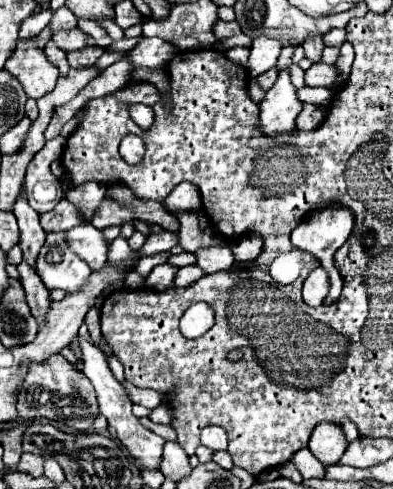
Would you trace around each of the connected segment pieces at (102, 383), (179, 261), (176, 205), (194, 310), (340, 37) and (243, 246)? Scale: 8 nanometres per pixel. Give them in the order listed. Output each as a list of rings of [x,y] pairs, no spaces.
[[[79,337],[79,347],[81,347],[81,359],[83,359],[81,371],[83,371],[83,375],[93,383],[93,387],[95,387],[95,391],[97,391],[97,399],[99,399],[99,409],[101,409],[101,413],[107,417],[109,425],[115,429],[117,439],[129,449],[129,453],[131,453],[133,457],[137,457],[139,461],[143,461],[141,467],[159,469],[161,451],[163,451],[163,443],[165,443],[163,437],[159,437],[159,435],[155,435],[153,431],[145,429],[145,427],[139,423],[139,419],[131,413],[131,405],[133,405],[133,403],[131,403],[129,395],[125,393],[123,385],[113,377],[113,373],[111,373],[111,369],[109,369],[109,365],[107,365],[107,359],[105,359],[103,351],[101,351],[97,345],[89,343],[85,337]]]
[[[185,251],[179,253],[179,255],[169,253],[167,263],[173,263],[173,265],[177,265],[177,267],[183,267],[183,265],[191,265],[191,263],[195,263],[195,257],[193,257],[193,253],[185,253]]]
[[[179,183],[169,195],[167,199],[161,203],[163,209],[167,211],[197,211],[201,209],[201,195],[199,189],[193,183]]]
[[[195,303],[191,305],[183,317],[181,317],[181,333],[189,339],[197,339],[199,335],[207,333],[213,321],[213,309],[207,303]]]
[[[331,29],[327,35],[325,35],[325,45],[331,45],[331,47],[341,47],[345,43],[345,37],[347,37],[347,31],[345,29]]]
[[[245,235],[237,243],[232,244],[231,248],[238,264],[249,263],[259,255],[261,239],[257,239],[257,235]]]

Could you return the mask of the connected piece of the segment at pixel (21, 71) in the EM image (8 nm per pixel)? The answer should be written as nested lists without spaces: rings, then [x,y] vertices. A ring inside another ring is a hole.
[[[37,37],[17,39],[17,47],[7,59],[5,69],[21,81],[25,93],[35,101],[53,91],[59,77],[59,69],[47,59],[45,51],[37,47]]]

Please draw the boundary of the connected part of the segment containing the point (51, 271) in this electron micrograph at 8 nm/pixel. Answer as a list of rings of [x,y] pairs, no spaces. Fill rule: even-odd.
[[[63,233],[47,235],[39,251],[35,269],[47,289],[63,289],[67,295],[77,293],[91,275],[89,265],[77,259],[77,255],[73,255],[73,251],[65,247]]]

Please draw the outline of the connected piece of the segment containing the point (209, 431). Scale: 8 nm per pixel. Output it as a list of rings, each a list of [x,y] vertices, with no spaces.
[[[209,425],[201,431],[201,443],[213,451],[219,451],[219,449],[227,449],[229,445],[229,439],[227,439],[227,431],[223,427],[217,427],[217,425]]]

